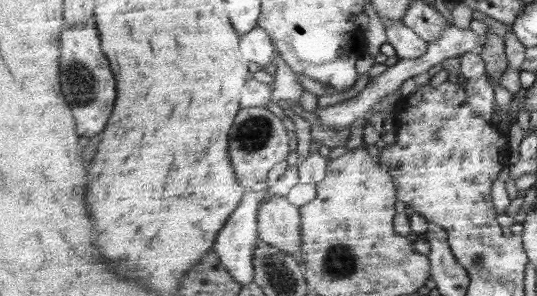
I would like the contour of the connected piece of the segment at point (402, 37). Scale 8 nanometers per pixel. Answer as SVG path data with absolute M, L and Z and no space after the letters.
M383 19L387 41L390 43L399 59L417 59L427 53L429 43L421 39L405 22Z

